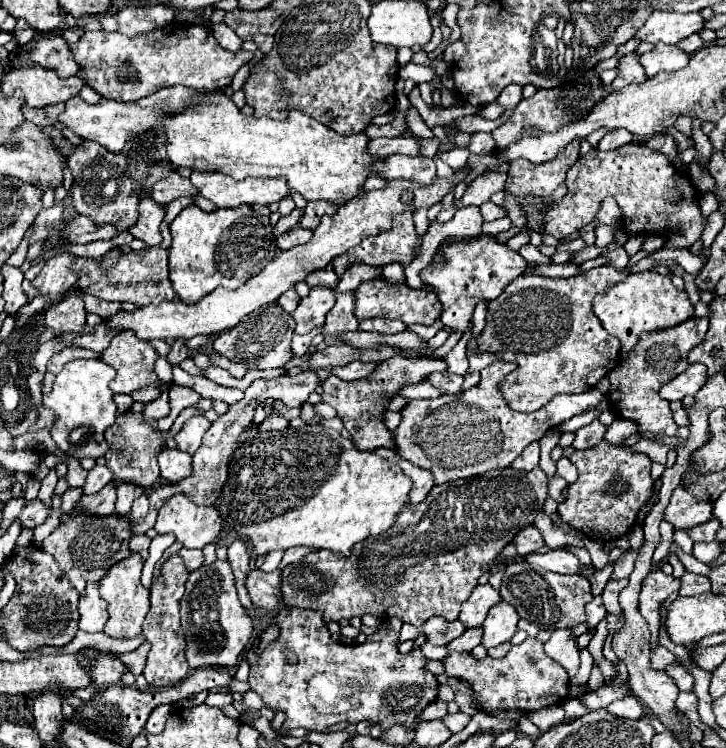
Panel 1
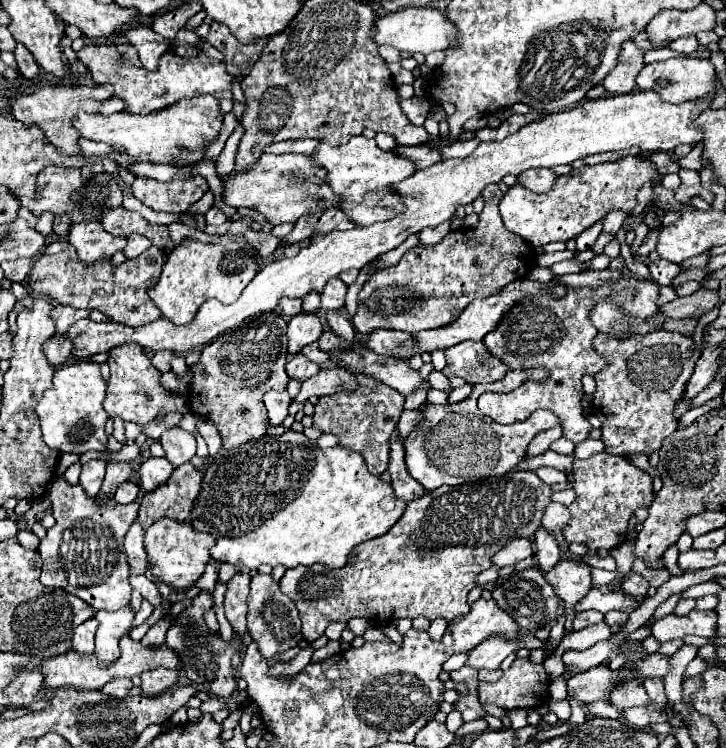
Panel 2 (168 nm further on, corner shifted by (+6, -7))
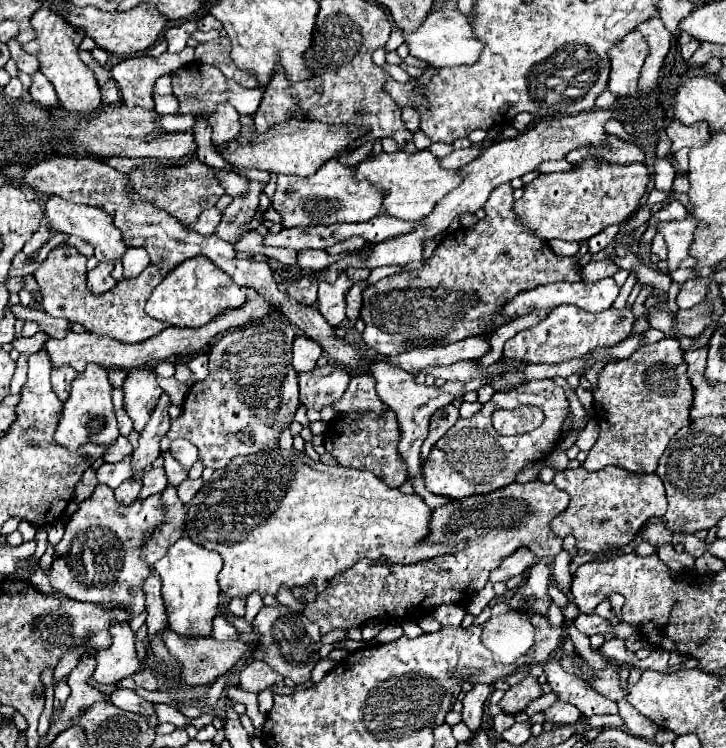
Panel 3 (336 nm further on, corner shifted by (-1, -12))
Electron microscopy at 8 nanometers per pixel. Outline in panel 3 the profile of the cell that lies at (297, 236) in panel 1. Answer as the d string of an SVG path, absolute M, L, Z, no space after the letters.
M301 250L297 254L297 266L303 270L303 272L309 272L309 270L323 270L327 268L329 264L337 262L341 256L331 256L327 254L325 250Z

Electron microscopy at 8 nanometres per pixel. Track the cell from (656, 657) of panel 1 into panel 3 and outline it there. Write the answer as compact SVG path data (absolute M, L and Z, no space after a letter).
M557 700L551 708L545 710L545 716L553 724L573 724L579 720L581 712L573 704L565 704L563 700Z

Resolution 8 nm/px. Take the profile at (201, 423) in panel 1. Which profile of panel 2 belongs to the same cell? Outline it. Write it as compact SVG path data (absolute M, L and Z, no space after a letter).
M172 427L172 429L164 431L158 441L168 455L166 459L174 467L178 467L182 463L188 463L196 455L196 439L180 427Z

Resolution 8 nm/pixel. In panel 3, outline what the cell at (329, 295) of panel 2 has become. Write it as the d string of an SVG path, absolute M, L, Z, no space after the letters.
M369 282L365 284L353 284L353 288L347 292L345 296L345 304L347 304L347 318L353 322L359 318L359 310L361 310L361 292L371 286Z

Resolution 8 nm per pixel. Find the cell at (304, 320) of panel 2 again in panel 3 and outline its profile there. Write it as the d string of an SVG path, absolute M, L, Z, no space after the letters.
M297 336L293 342L293 368L297 372L313 370L321 352L323 350L315 340L311 340L307 336Z

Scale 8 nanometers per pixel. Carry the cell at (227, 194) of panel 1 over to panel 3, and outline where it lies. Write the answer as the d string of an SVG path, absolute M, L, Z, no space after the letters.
M327 160L311 176L285 176L279 174L277 190L271 198L271 208L281 216L285 228L293 226L317 226L335 222L365 222L379 214L383 192L371 188L369 182L353 180L353 168L343 166L337 160Z

